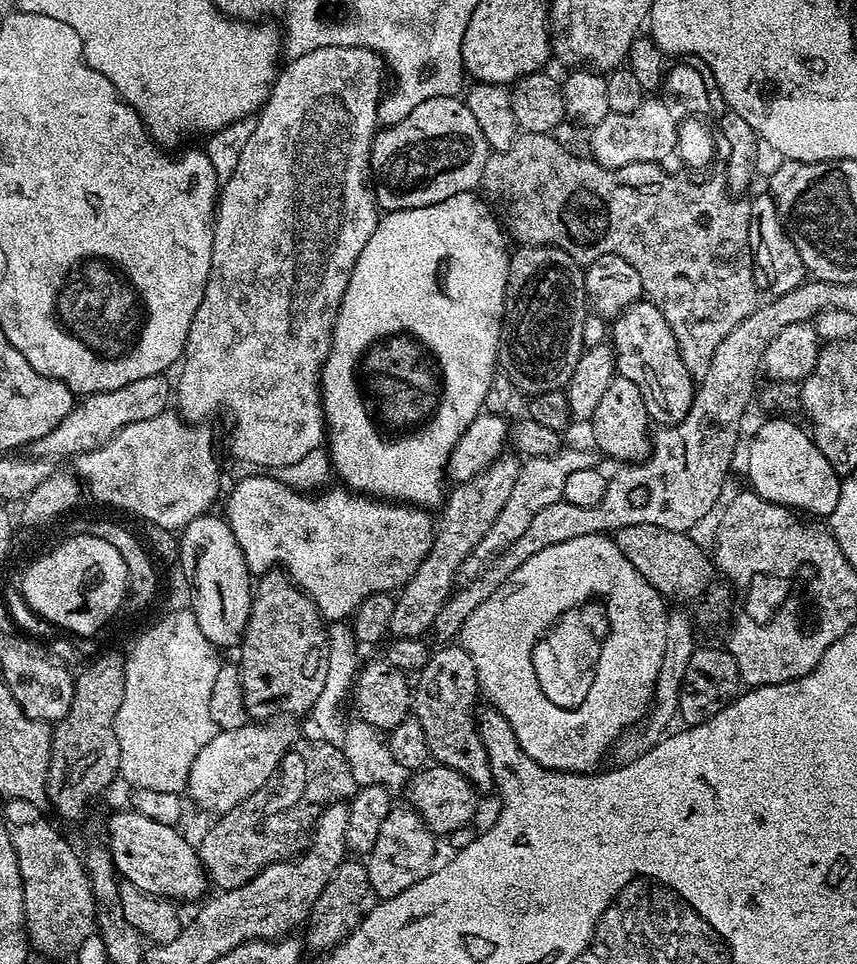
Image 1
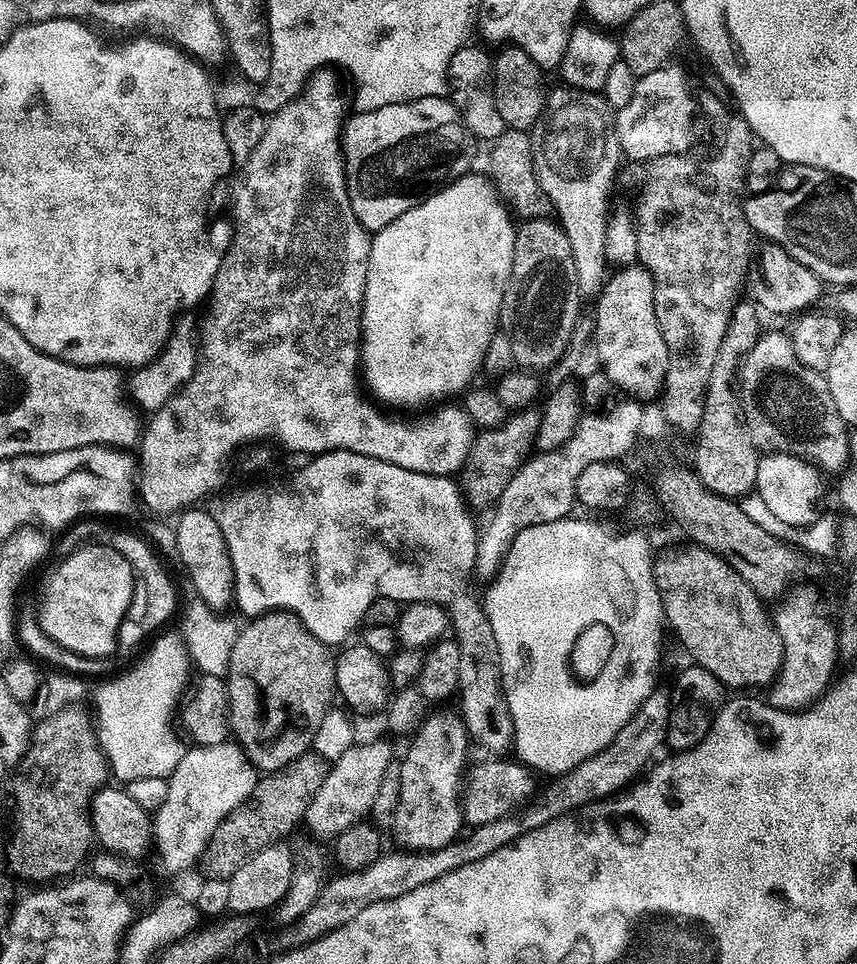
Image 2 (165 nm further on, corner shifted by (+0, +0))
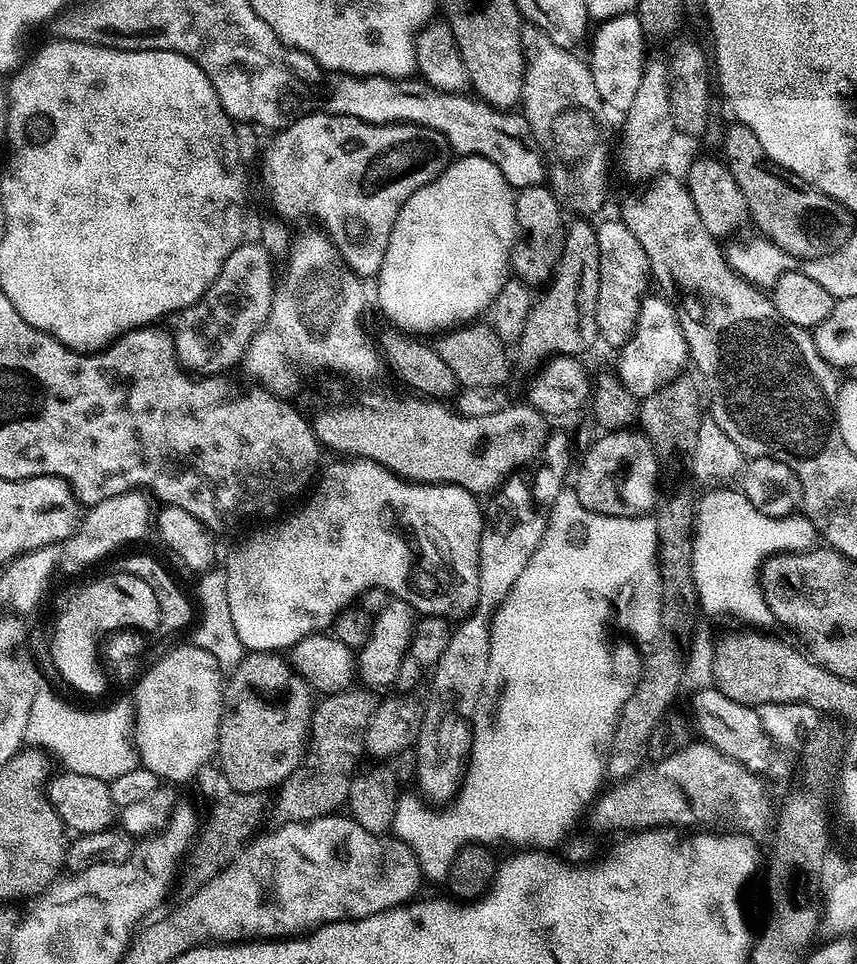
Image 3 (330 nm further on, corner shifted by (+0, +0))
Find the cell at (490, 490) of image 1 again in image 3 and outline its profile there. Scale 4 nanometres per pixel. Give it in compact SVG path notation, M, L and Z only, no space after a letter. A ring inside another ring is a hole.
M587 219L569 223L564 233L564 245L556 273L543 289L544 297L533 303L526 318L526 330L518 341L520 360L526 367L536 370L553 356L579 357L598 344L598 238L596 229Z

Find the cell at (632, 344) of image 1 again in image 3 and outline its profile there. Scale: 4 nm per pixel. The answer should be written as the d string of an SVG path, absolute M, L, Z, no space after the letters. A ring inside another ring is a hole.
M623 219L604 220L595 225L596 237L598 238L598 330L599 339L604 340L613 350L624 347L624 343L632 337L636 330L640 304L649 291L650 269L646 250L630 226L624 224ZM648 288L648 289L647 289Z

